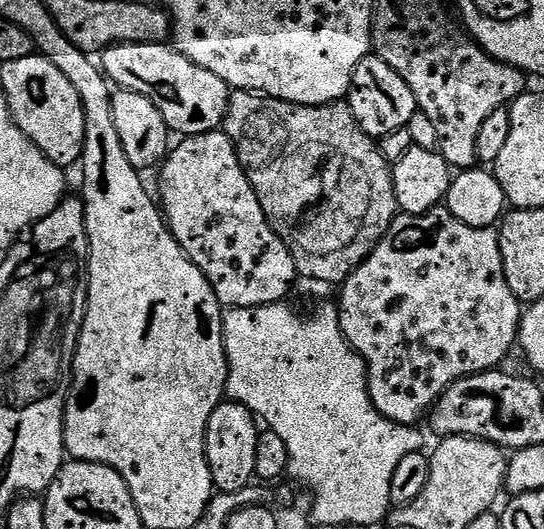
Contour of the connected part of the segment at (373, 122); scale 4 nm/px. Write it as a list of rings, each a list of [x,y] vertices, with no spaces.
[[[375,55],[364,57],[358,67],[354,67],[346,100],[354,119],[358,119],[358,127],[362,127],[362,131],[366,131],[366,135],[373,139],[390,135],[390,131],[408,128],[410,119],[418,111],[414,91],[406,79],[402,79],[402,75],[398,75],[390,63]]]

